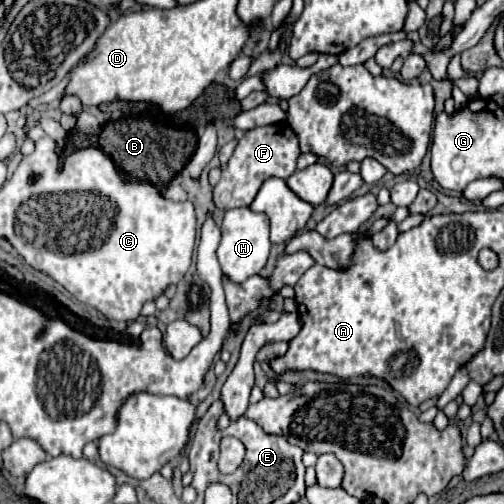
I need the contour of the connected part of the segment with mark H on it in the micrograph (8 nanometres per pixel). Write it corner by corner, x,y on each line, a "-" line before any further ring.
233,208
225,212
223,224
221,224
221,244
217,250
217,258
223,272
233,282
243,282
249,276
259,274
261,268
267,264
269,250
271,250
269,224
263,212
251,212
251,208

